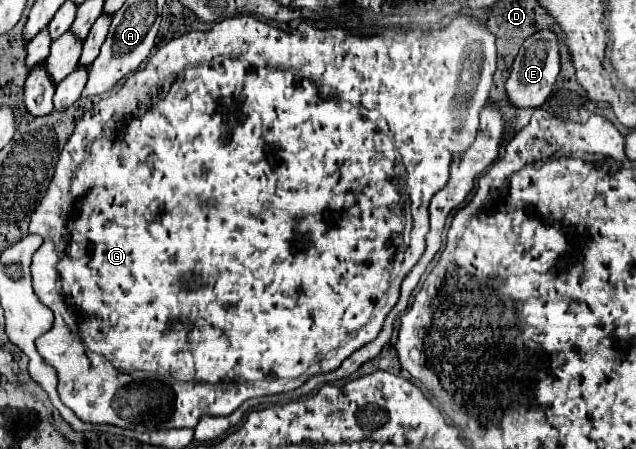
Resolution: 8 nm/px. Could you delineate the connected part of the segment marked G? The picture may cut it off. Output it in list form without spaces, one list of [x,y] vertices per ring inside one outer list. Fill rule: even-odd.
[[[236,16],[236,18],[228,18],[218,22],[212,30],[208,32],[188,32],[184,36],[178,36],[174,40],[170,40],[168,44],[160,46],[156,50],[156,54],[144,64],[144,68],[136,70],[134,74],[130,74],[126,78],[126,82],[118,88],[116,94],[96,102],[84,116],[82,120],[76,124],[74,134],[70,136],[70,140],[66,142],[60,160],[58,160],[58,172],[54,172],[52,182],[46,190],[46,194],[42,196],[40,204],[36,206],[32,220],[30,220],[30,234],[40,234],[44,238],[44,244],[36,250],[34,258],[32,258],[32,284],[34,284],[34,292],[38,296],[38,300],[48,306],[56,320],[54,326],[36,340],[36,348],[40,352],[40,356],[56,368],[58,372],[58,394],[60,400],[84,422],[90,424],[112,424],[112,426],[120,426],[120,428],[130,428],[130,430],[138,430],[138,432],[154,432],[154,430],[168,430],[168,428],[194,428],[198,424],[198,420],[202,418],[202,414],[208,416],[228,416],[232,414],[242,402],[246,402],[248,398],[258,398],[258,396],[268,396],[268,394],[280,394],[280,392],[290,392],[300,388],[308,378],[316,376],[316,374],[326,374],[336,370],[352,352],[356,352],[358,348],[362,348],[364,344],[372,342],[378,332],[382,330],[384,318],[388,316],[388,312],[396,306],[398,302],[398,294],[400,294],[400,282],[404,280],[404,276],[412,270],[412,266],[418,262],[418,258],[424,252],[424,236],[428,232],[428,204],[432,200],[432,196],[442,190],[448,182],[448,174],[450,174],[450,164],[454,160],[454,152],[462,154],[476,136],[478,130],[478,116],[482,112],[482,108],[488,102],[488,94],[492,88],[492,78],[496,72],[496,44],[494,44],[494,36],[480,26],[476,20],[466,18],[466,16],[458,16],[450,26],[446,26],[444,30],[410,30],[410,32],[394,32],[388,30],[380,36],[372,36],[372,38],[358,38],[354,34],[346,34],[344,30],[338,28],[330,28],[330,30],[318,30],[306,22],[302,22],[296,30],[284,32],[276,26],[270,26],[254,16]],[[156,378],[158,382],[162,382],[166,388],[170,390],[156,390]],[[200,400],[208,400],[208,410],[202,412],[198,410],[198,402]]]

